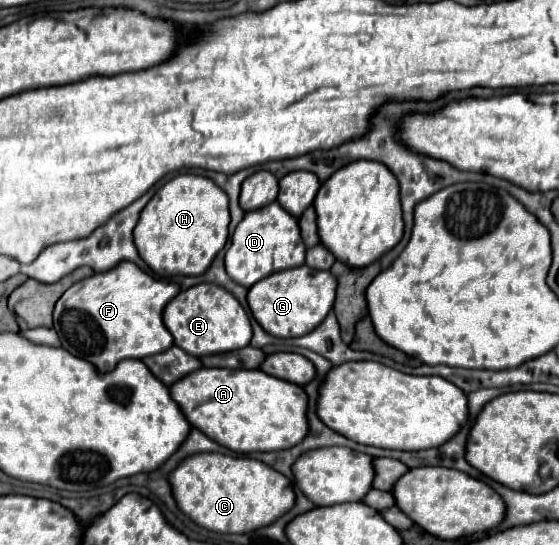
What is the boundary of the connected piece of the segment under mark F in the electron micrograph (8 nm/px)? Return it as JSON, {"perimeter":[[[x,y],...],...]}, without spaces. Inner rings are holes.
{"perimeter":[[[120,262],[114,270],[108,270],[106,274],[94,274],[72,284],[60,296],[54,308],[54,330],[60,336],[62,348],[66,348],[70,354],[78,358],[92,362],[100,372],[110,372],[120,360],[144,358],[158,352],[166,352],[174,344],[172,334],[166,330],[162,322],[162,310],[178,292],[178,284],[156,280],[132,262]]]}

